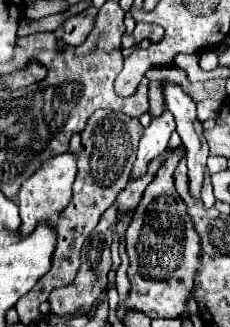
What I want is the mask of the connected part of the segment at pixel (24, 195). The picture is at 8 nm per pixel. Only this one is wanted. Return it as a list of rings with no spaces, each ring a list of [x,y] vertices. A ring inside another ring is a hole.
[[[67,151],[51,157],[37,169],[19,189],[19,213],[21,213],[21,233],[31,233],[39,223],[53,221],[71,201],[71,185],[75,181],[75,159],[77,155]]]

